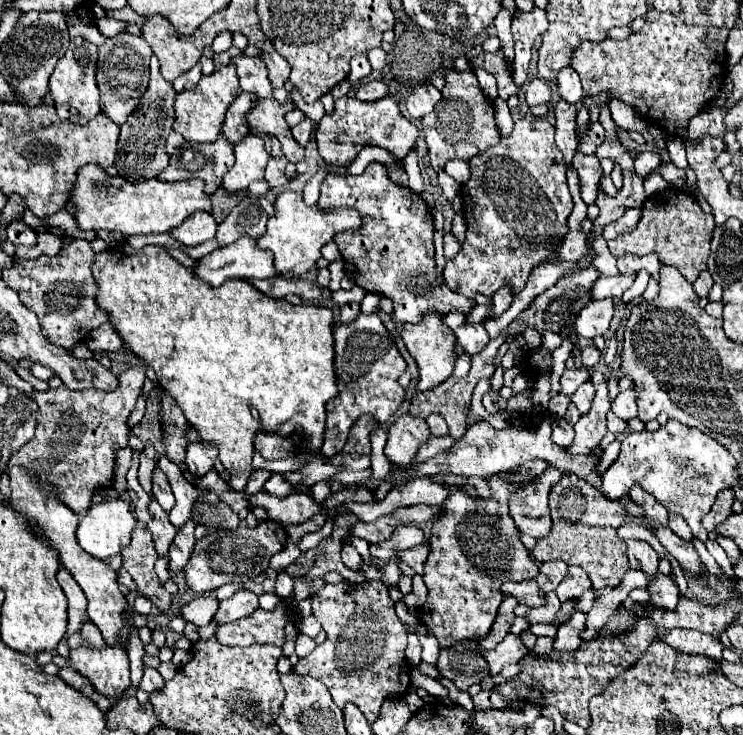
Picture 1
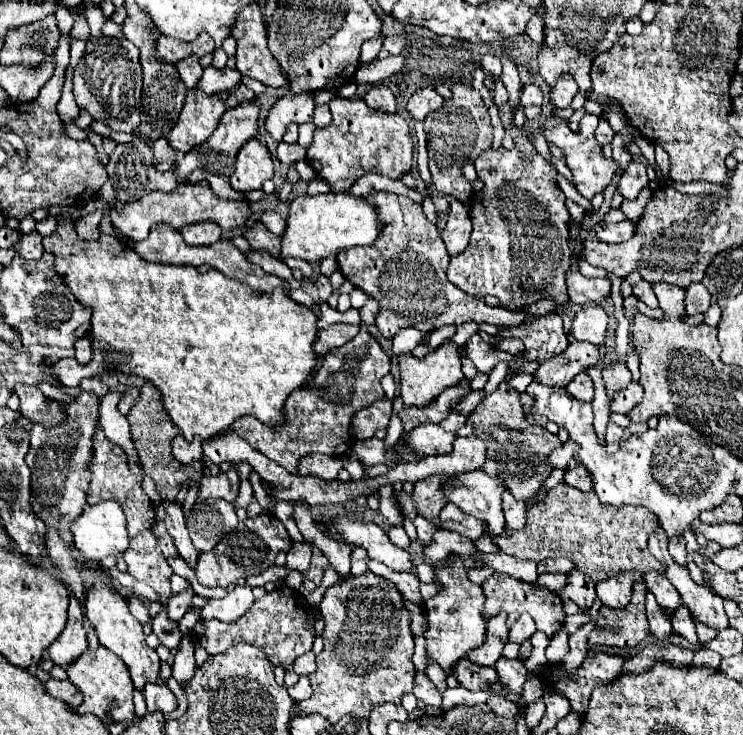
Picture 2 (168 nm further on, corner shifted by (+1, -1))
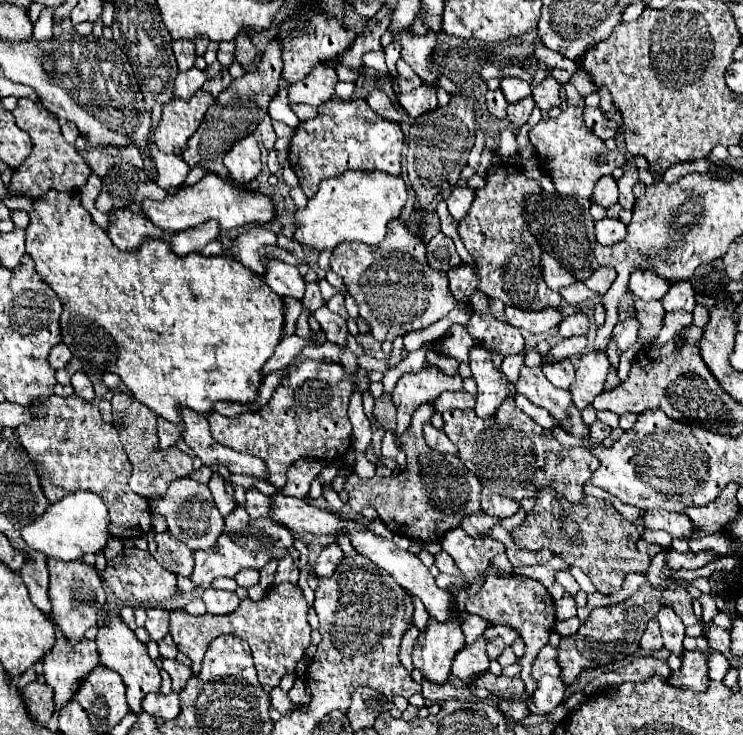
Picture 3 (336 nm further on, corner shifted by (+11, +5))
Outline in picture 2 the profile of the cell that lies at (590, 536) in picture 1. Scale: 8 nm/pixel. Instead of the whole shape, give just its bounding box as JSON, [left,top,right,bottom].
[492,482,666,582]

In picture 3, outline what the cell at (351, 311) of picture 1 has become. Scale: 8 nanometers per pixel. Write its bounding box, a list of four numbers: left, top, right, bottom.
[264,316,322,374]

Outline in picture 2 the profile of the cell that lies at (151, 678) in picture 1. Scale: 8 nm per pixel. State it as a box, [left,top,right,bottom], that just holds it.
[144,684,178,714]

